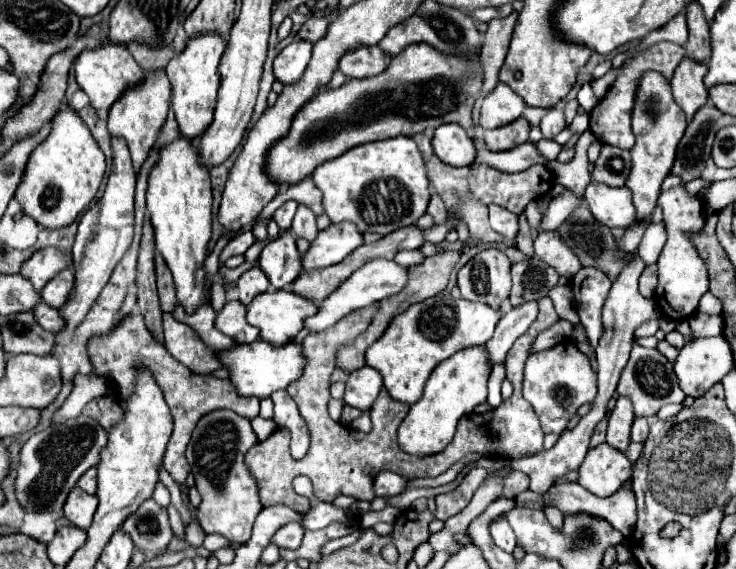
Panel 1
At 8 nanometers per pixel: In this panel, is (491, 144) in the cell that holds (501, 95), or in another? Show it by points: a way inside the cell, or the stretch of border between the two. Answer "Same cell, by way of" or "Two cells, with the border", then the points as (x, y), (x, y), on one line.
Two cells, with the border (482, 131), (495, 130), (496, 128), (507, 126), (508, 124), (515, 122), (518, 118), (523, 117)

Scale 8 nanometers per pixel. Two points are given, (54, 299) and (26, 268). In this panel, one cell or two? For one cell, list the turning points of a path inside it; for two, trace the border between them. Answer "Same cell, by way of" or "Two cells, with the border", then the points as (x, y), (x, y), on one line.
Two cells, with the border (40, 293), (42, 288), (58, 272), (71, 266)

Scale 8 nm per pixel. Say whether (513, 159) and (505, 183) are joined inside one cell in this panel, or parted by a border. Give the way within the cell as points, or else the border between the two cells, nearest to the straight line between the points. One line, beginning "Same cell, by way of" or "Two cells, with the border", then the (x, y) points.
Two cells, with the border (473, 165), (486, 165), (506, 174), (523, 172), (534, 164), (546, 165)

